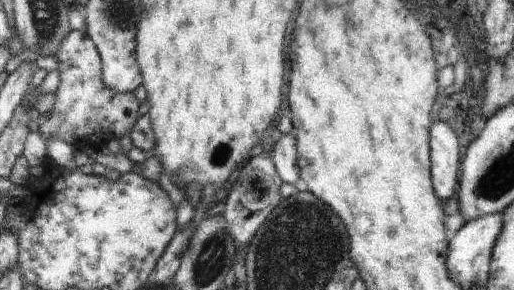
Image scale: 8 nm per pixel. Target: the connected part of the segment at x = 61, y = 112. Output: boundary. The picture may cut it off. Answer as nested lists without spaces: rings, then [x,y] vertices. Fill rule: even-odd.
[[[70,30],[62,39],[58,51],[55,53],[58,59],[58,73],[60,73],[60,84],[55,91],[54,107],[48,112],[39,115],[38,127],[40,135],[46,141],[51,137],[60,137],[75,145],[81,139],[83,131],[96,129],[102,137],[106,135],[108,141],[112,139],[122,139],[133,130],[134,124],[141,117],[138,111],[140,102],[133,93],[118,93],[106,87],[101,74],[101,59],[90,36],[79,30]]]

